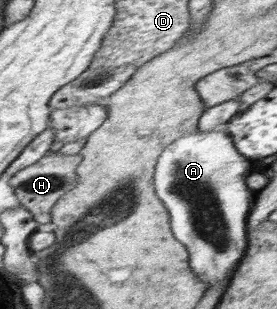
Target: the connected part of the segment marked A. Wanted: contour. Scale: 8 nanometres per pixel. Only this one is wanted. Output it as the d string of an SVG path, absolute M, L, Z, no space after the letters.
M218 128L209 131L199 131L189 135L184 135L175 141L175 145L169 145L167 149L162 149L163 157L159 157L159 169L155 169L155 189L159 189L159 199L163 201L163 205L167 205L167 213L171 213L171 233L175 233L175 237L179 237L179 241L183 241L183 245L187 245L187 249L191 249L191 269L195 269L195 273L201 273L199 279L205 283L211 283L212 288L215 284L225 284L232 277L233 272L237 269L245 251L245 217L247 211L251 207L251 192L247 189L245 177L249 175L249 161L245 161L238 150L235 149L233 139L230 134L225 132L225 129Z

